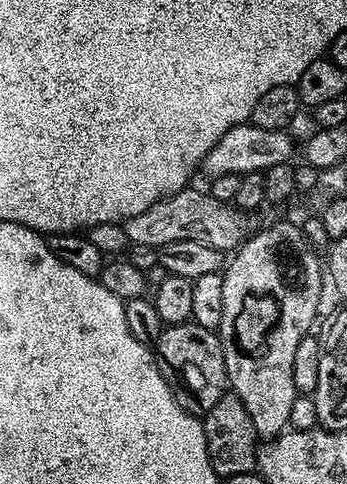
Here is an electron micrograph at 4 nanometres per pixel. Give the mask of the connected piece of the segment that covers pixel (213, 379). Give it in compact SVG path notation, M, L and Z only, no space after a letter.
M193 320L163 328L156 346L156 360L158 370L165 375L175 394L187 402L195 401L199 410L216 407L216 403L220 403L221 397L228 392L222 341L215 330L200 327Z

